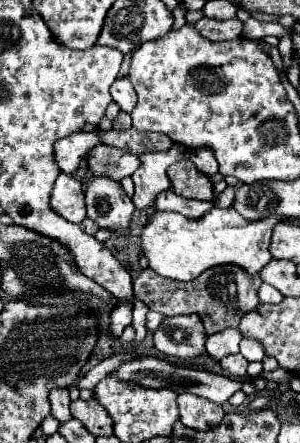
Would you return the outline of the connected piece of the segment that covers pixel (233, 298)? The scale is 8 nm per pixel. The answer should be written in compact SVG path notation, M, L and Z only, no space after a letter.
M215 266L211 270L205 270L193 282L173 282L169 278L161 278L159 274L147 268L133 282L135 296L141 298L149 306L149 310L155 310L165 316L195 312L201 318L207 336L217 334L225 328L239 328L241 318L247 312L255 310L259 304L257 296L259 286L261 286L259 276L249 278L249 274L237 270L235 266Z

